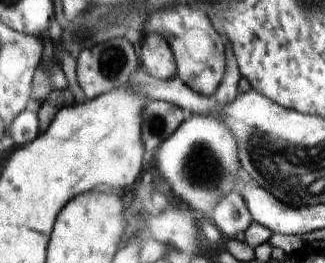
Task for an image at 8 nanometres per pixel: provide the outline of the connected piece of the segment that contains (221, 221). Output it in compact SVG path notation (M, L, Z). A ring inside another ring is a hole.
M236 191L228 193L219 201L210 220L226 240L235 238L236 233L246 231L254 223L244 200Z

